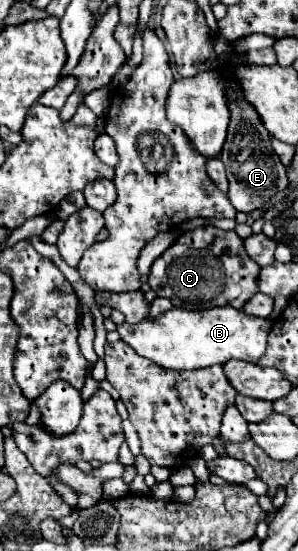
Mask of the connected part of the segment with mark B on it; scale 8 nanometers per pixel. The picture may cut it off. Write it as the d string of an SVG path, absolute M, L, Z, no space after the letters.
M224 306L208 310L170 308L156 320L144 318L138 324L124 322L116 330L126 344L130 344L140 356L152 360L158 366L172 370L198 370L214 364L226 364L232 358L256 362L266 350L266 336L270 326L270 320L252 318L242 310Z

